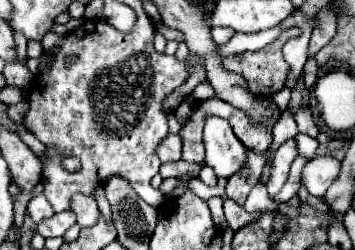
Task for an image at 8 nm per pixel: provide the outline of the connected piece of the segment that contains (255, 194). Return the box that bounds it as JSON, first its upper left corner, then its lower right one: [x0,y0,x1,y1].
[243,179,279,213]

